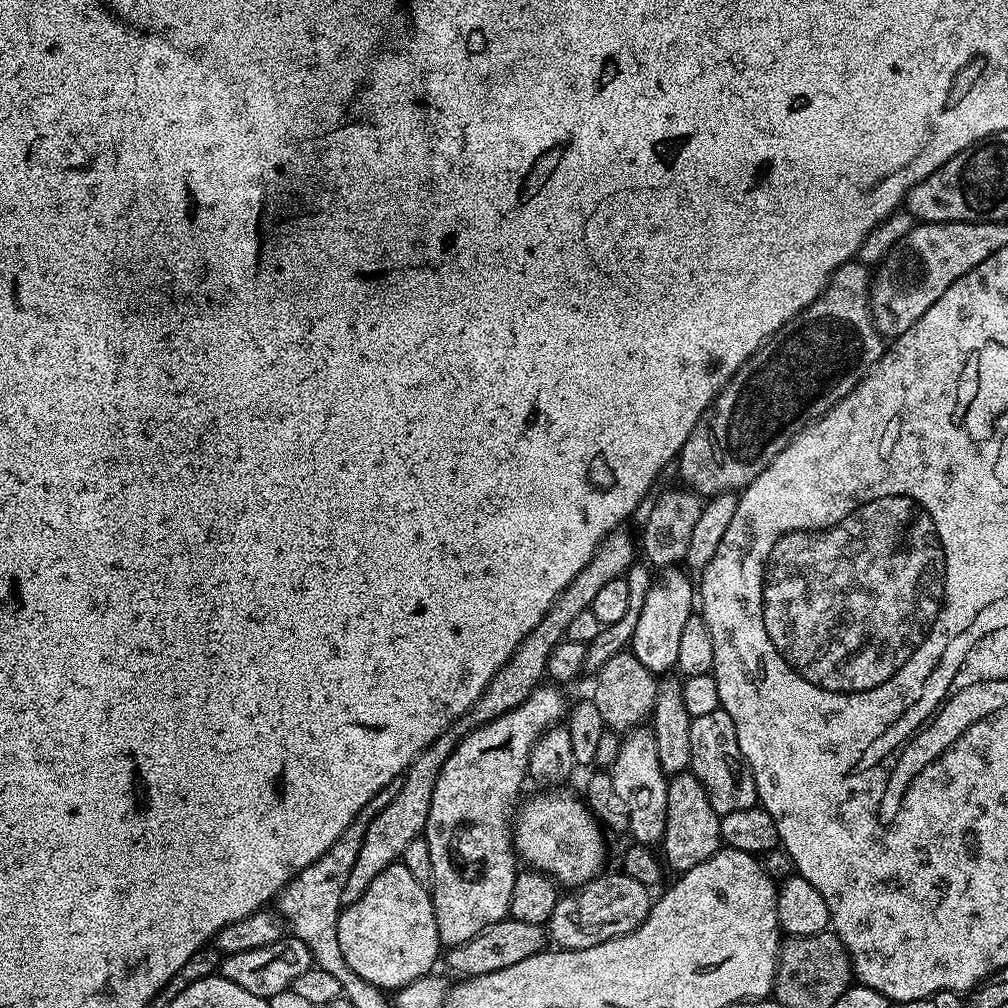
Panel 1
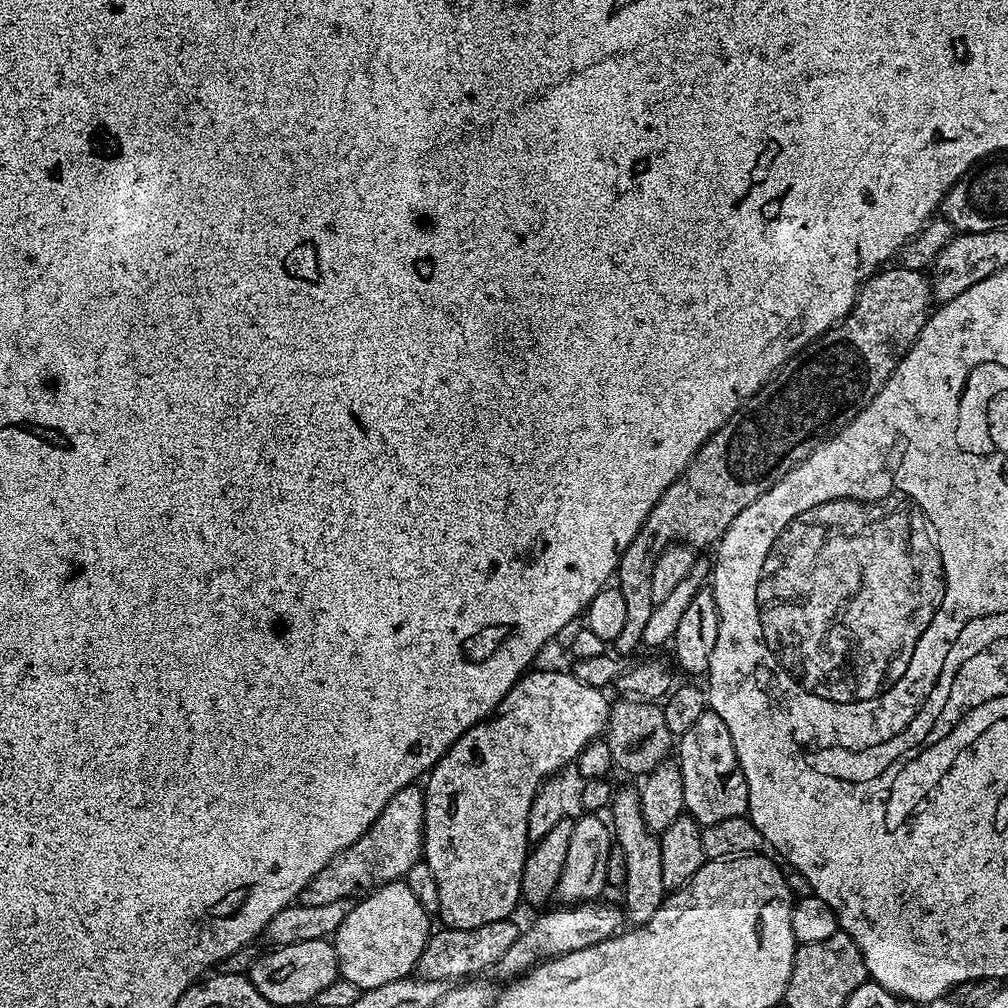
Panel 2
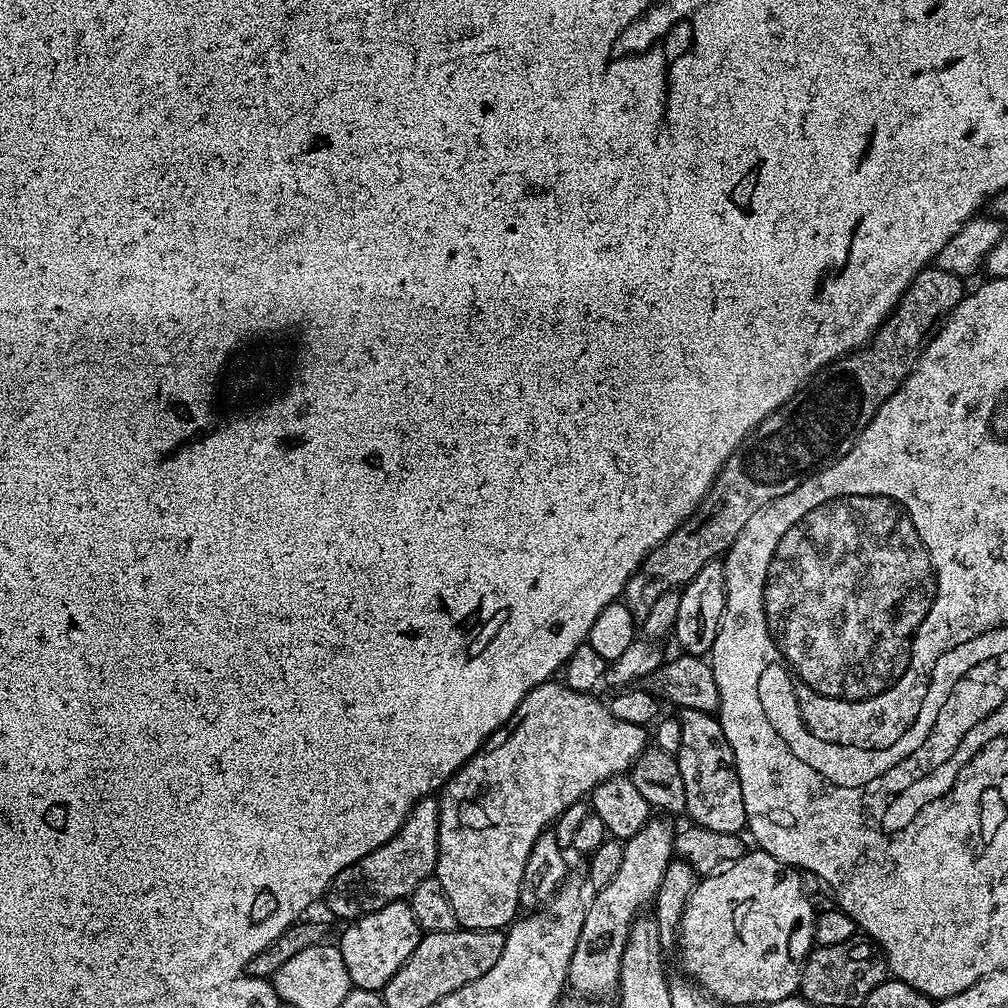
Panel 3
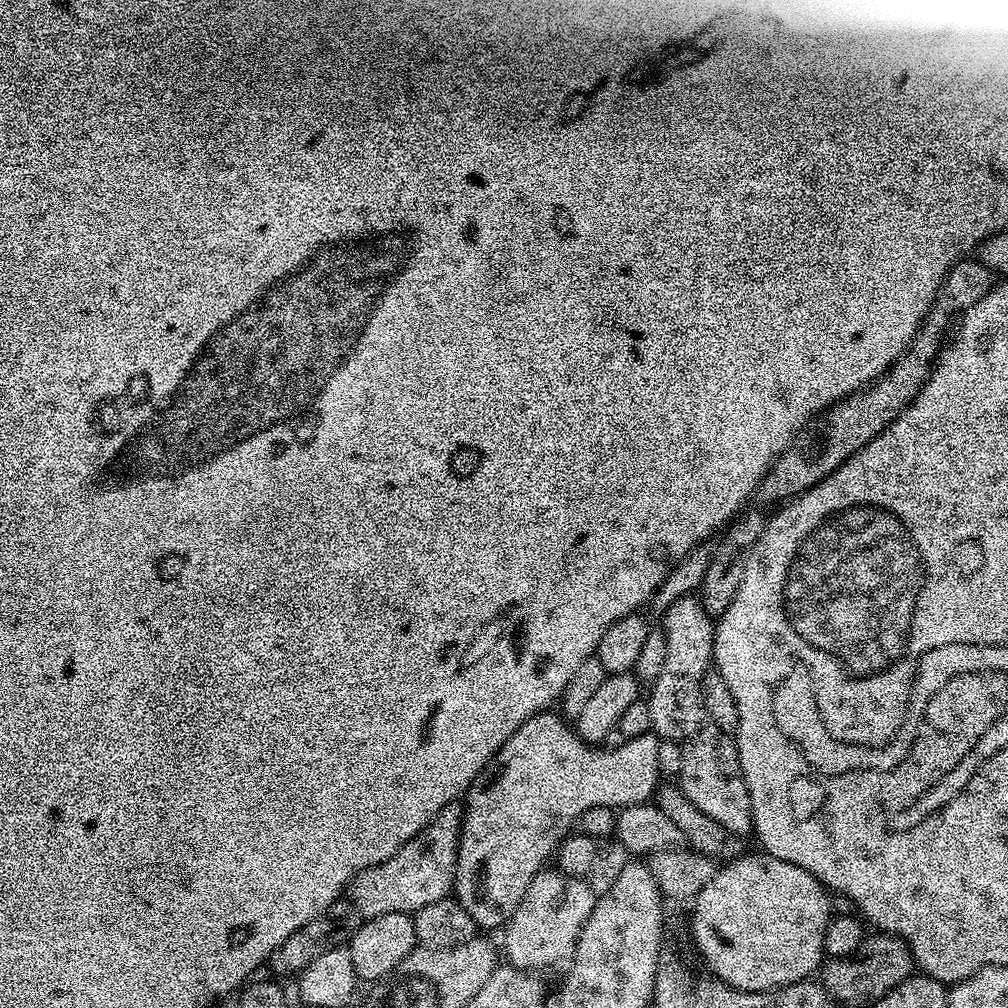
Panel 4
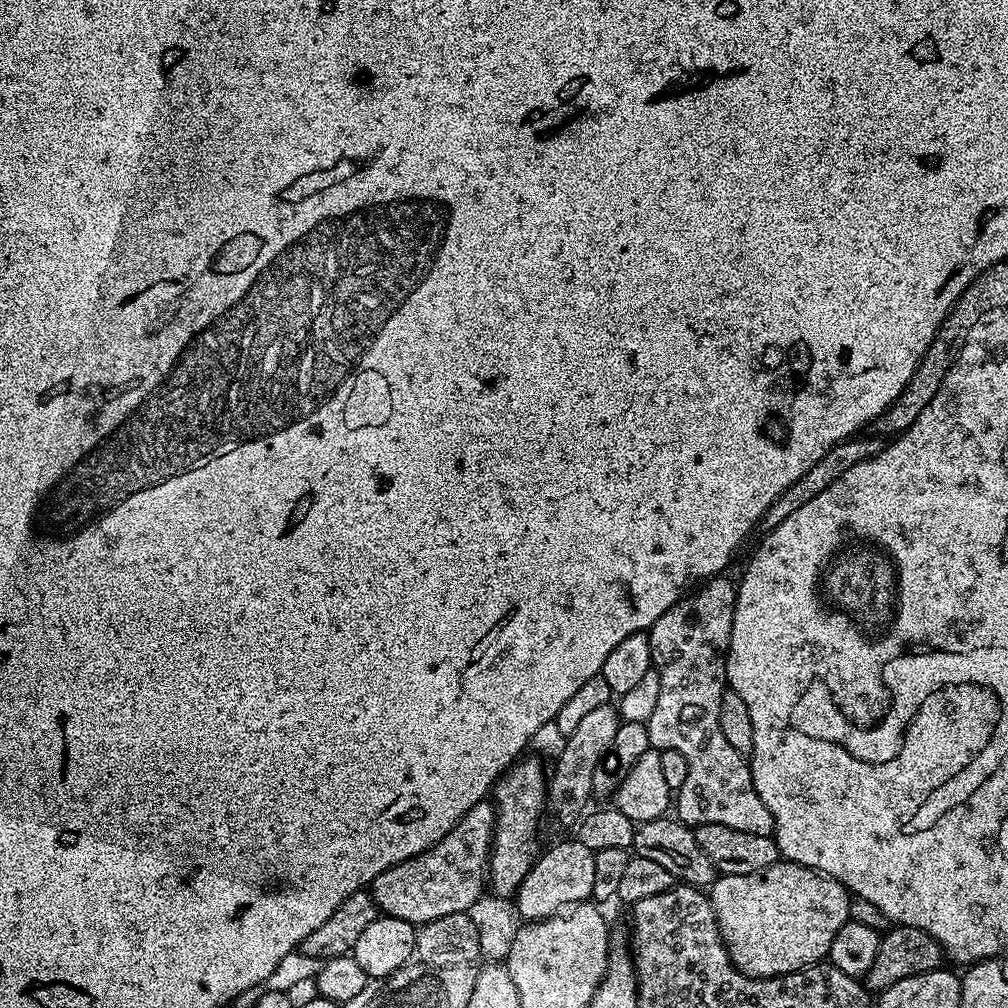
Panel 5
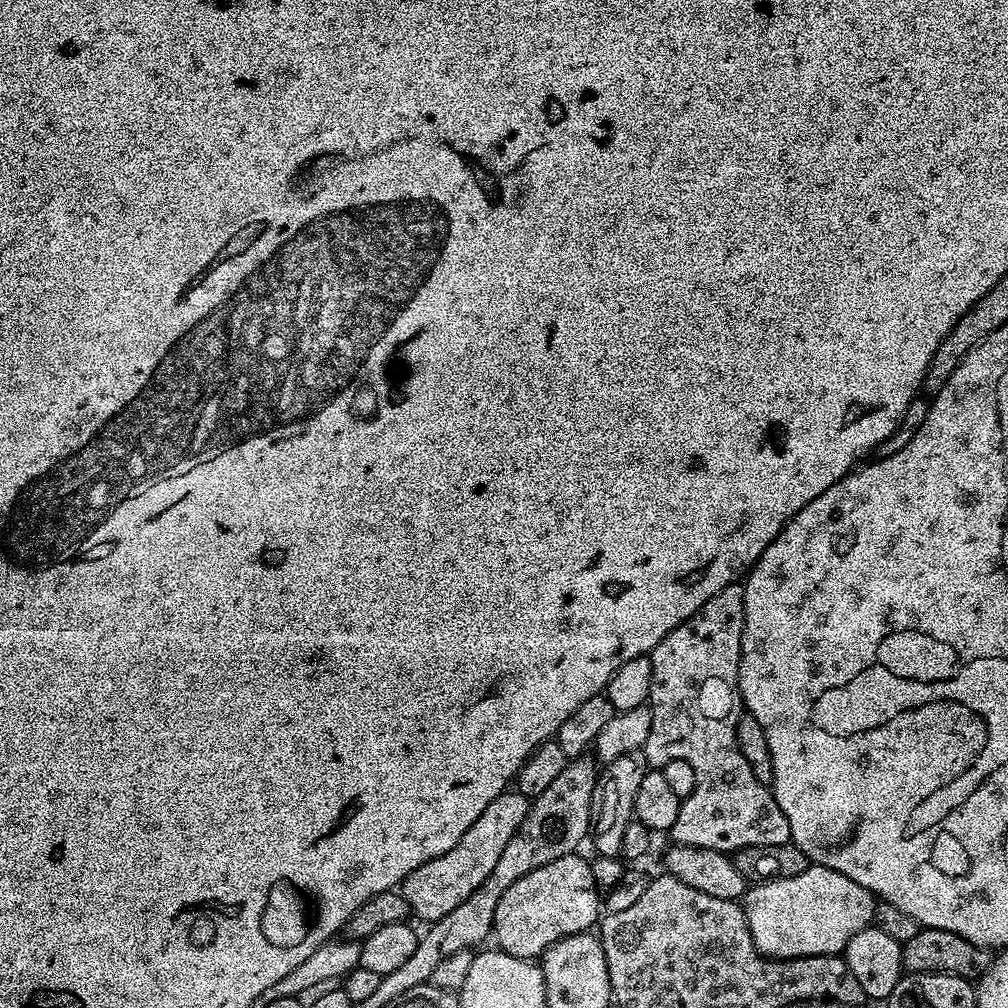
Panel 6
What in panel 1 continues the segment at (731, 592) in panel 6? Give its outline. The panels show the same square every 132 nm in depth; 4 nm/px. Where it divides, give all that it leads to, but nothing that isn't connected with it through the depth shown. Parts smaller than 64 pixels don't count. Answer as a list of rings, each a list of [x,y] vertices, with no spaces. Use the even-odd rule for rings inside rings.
[[[724,708],[714,710],[714,714],[702,714],[702,718],[692,718],[690,726],[690,771],[704,788],[710,806],[721,817],[734,814],[734,810],[757,807],[756,783],[742,750],[738,750],[738,734],[734,730],[734,718],[726,714]]]

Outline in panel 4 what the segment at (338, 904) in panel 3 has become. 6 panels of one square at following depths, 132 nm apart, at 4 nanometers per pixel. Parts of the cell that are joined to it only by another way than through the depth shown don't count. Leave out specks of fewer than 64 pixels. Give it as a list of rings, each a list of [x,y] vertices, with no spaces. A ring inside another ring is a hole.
[[[453,802],[435,820],[431,820],[410,842],[406,842],[386,862],[362,870],[349,882],[346,898],[361,918],[407,912],[415,914],[430,902],[445,899],[453,891],[456,878],[456,851],[460,845],[460,827],[464,805]]]

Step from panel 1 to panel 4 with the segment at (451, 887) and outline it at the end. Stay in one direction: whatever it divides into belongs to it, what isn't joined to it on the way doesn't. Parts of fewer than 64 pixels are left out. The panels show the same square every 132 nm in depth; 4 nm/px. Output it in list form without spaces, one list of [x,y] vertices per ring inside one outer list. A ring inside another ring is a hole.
[[[545,710],[531,716],[526,722],[522,722],[522,726],[518,726],[518,730],[514,730],[514,734],[510,734],[510,738],[496,751],[492,761],[481,770],[478,778],[469,786],[466,795],[463,797],[464,805],[464,821],[460,827],[460,845],[456,851],[456,878],[454,881],[454,896],[460,901],[460,905],[466,910],[466,914],[470,914],[470,918],[481,929],[496,928],[507,924],[508,919],[514,914],[514,910],[518,910],[518,902],[522,902],[522,894],[526,894],[526,886],[530,886],[530,882],[534,882],[534,878],[545,867],[544,864],[553,859],[554,853],[560,847],[560,843],[573,831],[576,820],[582,814],[586,814],[586,810],[590,810],[590,806],[606,806],[613,810],[628,808],[631,804],[647,804],[655,797],[656,789],[661,783],[662,777],[658,770],[658,746],[660,740],[655,735],[649,734],[639,736],[633,740],[628,740],[625,744],[615,746],[593,746],[587,744],[575,730],[570,727],[569,721],[563,715],[557,714],[555,711]]]

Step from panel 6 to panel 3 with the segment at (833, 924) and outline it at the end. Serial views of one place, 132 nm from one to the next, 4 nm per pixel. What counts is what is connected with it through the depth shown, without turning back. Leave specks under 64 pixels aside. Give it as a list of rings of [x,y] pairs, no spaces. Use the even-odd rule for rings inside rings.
[[[759,850],[745,851],[742,859],[729,868],[703,877],[694,894],[690,894],[690,902],[686,902],[680,923],[678,953],[684,963],[683,971],[709,996],[715,996],[725,1006],[762,1006],[766,1002],[778,1002],[797,995],[800,969],[814,947],[814,926],[818,915],[817,909],[812,909],[812,900],[800,879],[802,876],[797,869]]]

